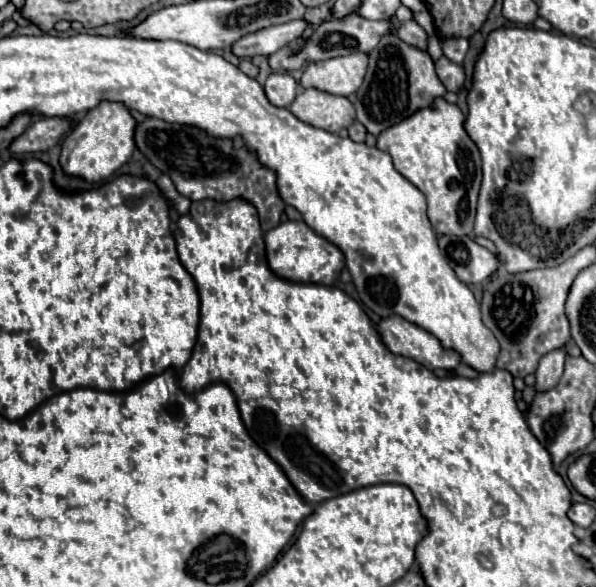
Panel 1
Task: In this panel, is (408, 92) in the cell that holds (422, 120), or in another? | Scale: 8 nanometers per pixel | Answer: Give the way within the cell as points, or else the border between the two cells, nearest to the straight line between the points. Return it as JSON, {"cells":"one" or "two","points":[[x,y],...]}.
{"cells":"two","points":[[377,136],[389,129],[389,127],[411,117],[417,111],[433,106],[436,98],[443,98]]}

